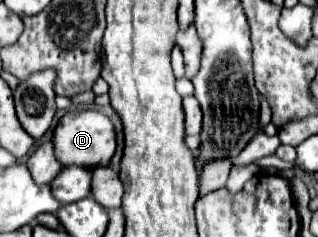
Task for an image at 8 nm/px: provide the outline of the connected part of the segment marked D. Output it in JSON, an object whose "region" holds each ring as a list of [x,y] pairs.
{"region":[[[92,109],[68,111],[56,125],[52,143],[56,147],[56,157],[60,159],[62,165],[76,163],[76,165],[92,169],[92,167],[110,163],[116,149],[116,133],[110,119],[100,111],[92,111]]]}

